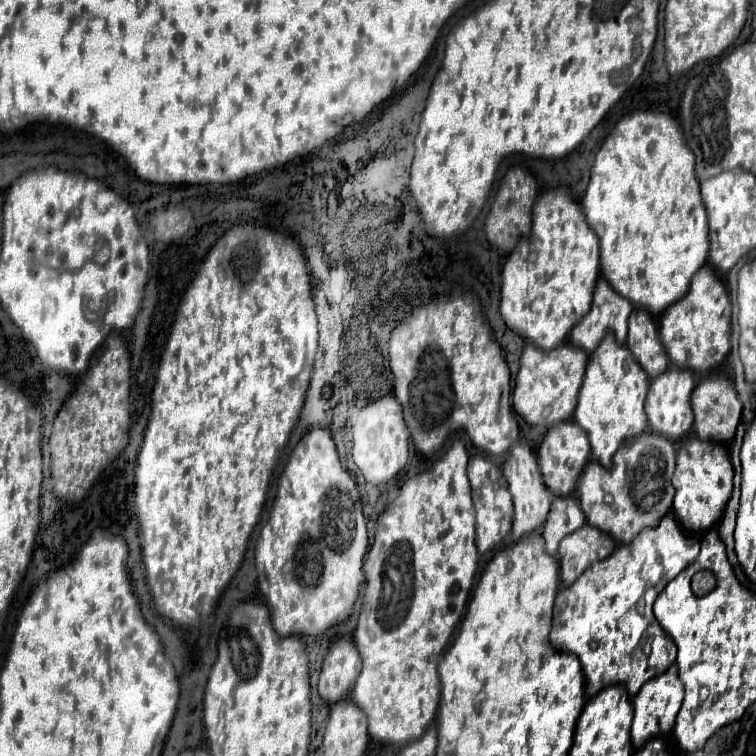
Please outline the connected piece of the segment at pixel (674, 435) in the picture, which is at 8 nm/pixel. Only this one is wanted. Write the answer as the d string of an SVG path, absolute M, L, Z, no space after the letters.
M678 367L666 369L666 373L658 375L650 383L650 391L648 391L648 397L646 397L646 415L648 415L648 421L650 421L652 433L658 433L658 435L662 435L670 441L678 441L690 431L690 427L694 423L694 413L690 409L692 389L694 389L692 371L690 369L678 369Z

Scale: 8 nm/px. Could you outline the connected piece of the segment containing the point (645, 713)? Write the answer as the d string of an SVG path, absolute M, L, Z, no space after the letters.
M672 665L666 673L654 677L654 681L646 681L638 695L632 699L634 705L634 721L632 721L632 745L634 749L640 749L650 737L664 737L674 729L674 721L678 715L678 709L684 699L684 685L678 677L676 665Z

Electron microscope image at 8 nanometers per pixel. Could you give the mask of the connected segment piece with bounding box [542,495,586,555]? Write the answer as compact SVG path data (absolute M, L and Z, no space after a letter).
M556 497L548 513L548 521L542 529L546 551L550 555L558 553L558 543L562 537L574 533L586 523L586 517L578 505L576 497Z

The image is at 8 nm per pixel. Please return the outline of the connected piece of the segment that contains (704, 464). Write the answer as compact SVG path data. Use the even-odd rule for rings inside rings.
M694 439L690 445L684 447L686 453L678 453L676 457L676 471L674 471L674 517L682 529L692 533L706 533L714 529L726 509L726 503L732 493L732 463L724 447Z

